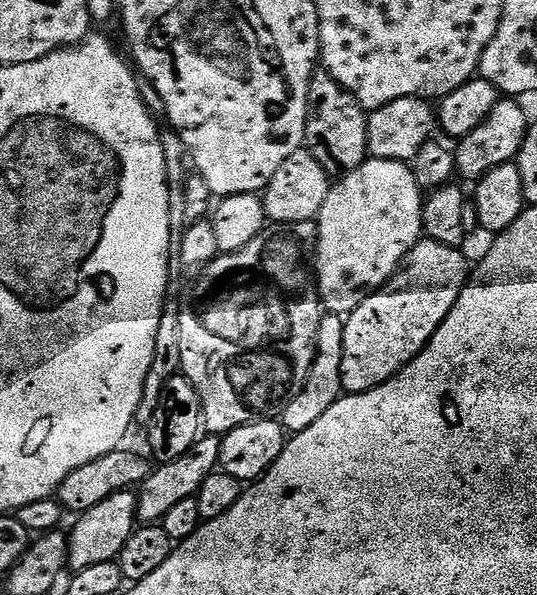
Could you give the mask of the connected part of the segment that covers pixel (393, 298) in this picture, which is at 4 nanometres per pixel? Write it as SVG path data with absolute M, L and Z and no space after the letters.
M425 237L419 239L385 287L369 295L355 311L345 316L344 357L340 365L342 390L345 394L359 395L384 385L399 371L403 371L430 344L430 338L434 336L436 329L440 329L444 317L448 317L468 282L468 267L466 271L466 259L462 253L456 247L440 245Z

